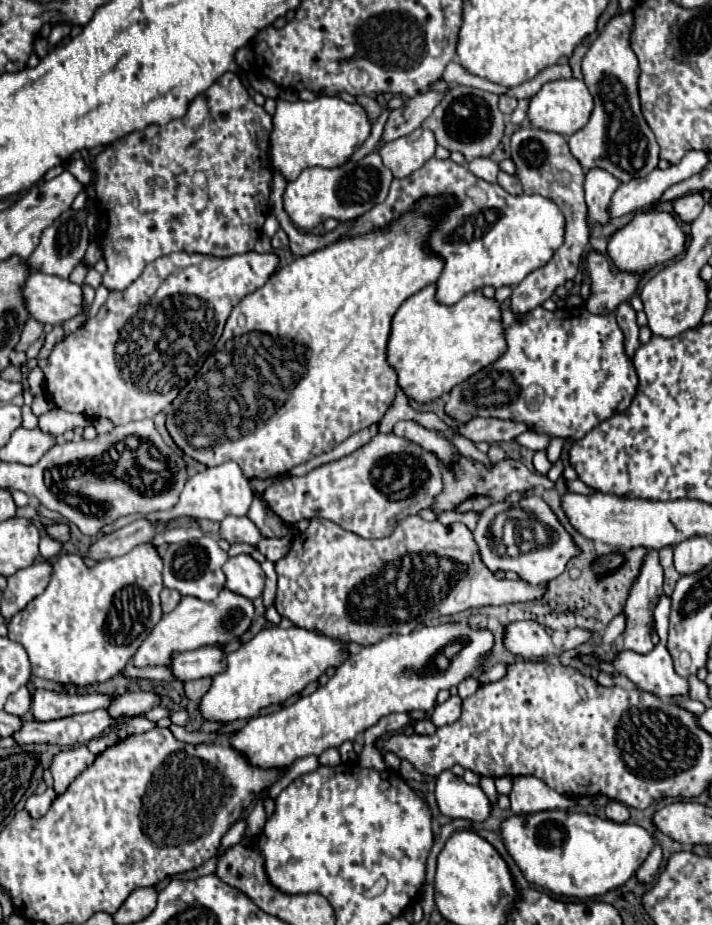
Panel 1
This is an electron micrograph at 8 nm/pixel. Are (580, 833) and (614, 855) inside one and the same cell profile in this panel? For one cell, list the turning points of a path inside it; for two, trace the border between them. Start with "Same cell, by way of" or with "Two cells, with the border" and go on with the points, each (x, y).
Same cell, by way of (616, 857)

